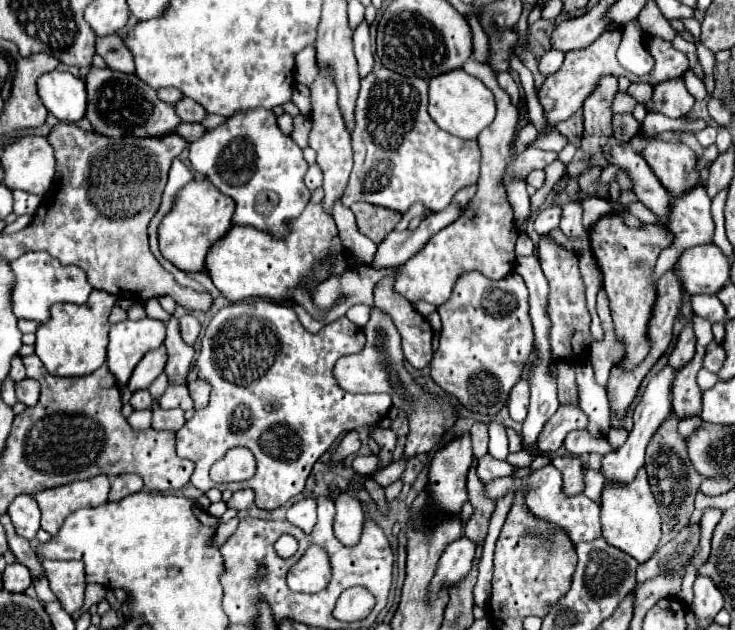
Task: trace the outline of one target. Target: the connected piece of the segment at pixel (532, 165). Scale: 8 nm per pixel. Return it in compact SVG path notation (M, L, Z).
M529 148L529 150L525 150L517 158L515 164L511 164L509 168L505 168L501 186L505 188L507 182L511 182L511 178L523 178L523 180L527 180L527 176L529 176L531 170L537 170L537 168L543 170L553 160L557 160L557 154L551 154L551 152L545 152L545 150L539 150L539 148Z

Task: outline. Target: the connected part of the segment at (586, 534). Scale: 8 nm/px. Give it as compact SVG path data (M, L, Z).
M547 464L545 468L533 472L531 476L523 478L523 480L517 480L517 478L499 478L491 484L485 486L487 488L487 496L493 498L497 502L497 498L501 498L503 494L507 494L509 490L513 492L519 492L519 490L527 490L527 496L525 496L525 502L529 506L529 510L545 520L545 522L553 522L555 526L563 528L569 538L573 540L573 544L577 542L589 542L589 540L595 540L601 536L601 522L599 522L599 504L597 502L591 502L585 494L577 494L577 496L567 496L563 494L563 476L561 472L553 466L553 464Z

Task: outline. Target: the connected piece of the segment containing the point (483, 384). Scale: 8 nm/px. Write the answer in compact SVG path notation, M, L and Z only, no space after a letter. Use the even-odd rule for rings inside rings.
M467 272L455 282L451 298L439 306L443 322L439 334L439 348L431 360L431 378L445 390L461 400L461 404L473 412L495 416L509 398L511 388L521 380L521 372L531 354L531 318L527 308L527 286L519 274L511 272L497 282L485 278L479 272Z

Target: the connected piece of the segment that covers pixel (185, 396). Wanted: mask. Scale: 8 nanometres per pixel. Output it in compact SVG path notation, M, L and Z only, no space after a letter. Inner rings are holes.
M167 386L163 396L159 398L159 408L181 408L181 410L191 410L193 400L189 396L187 386Z

